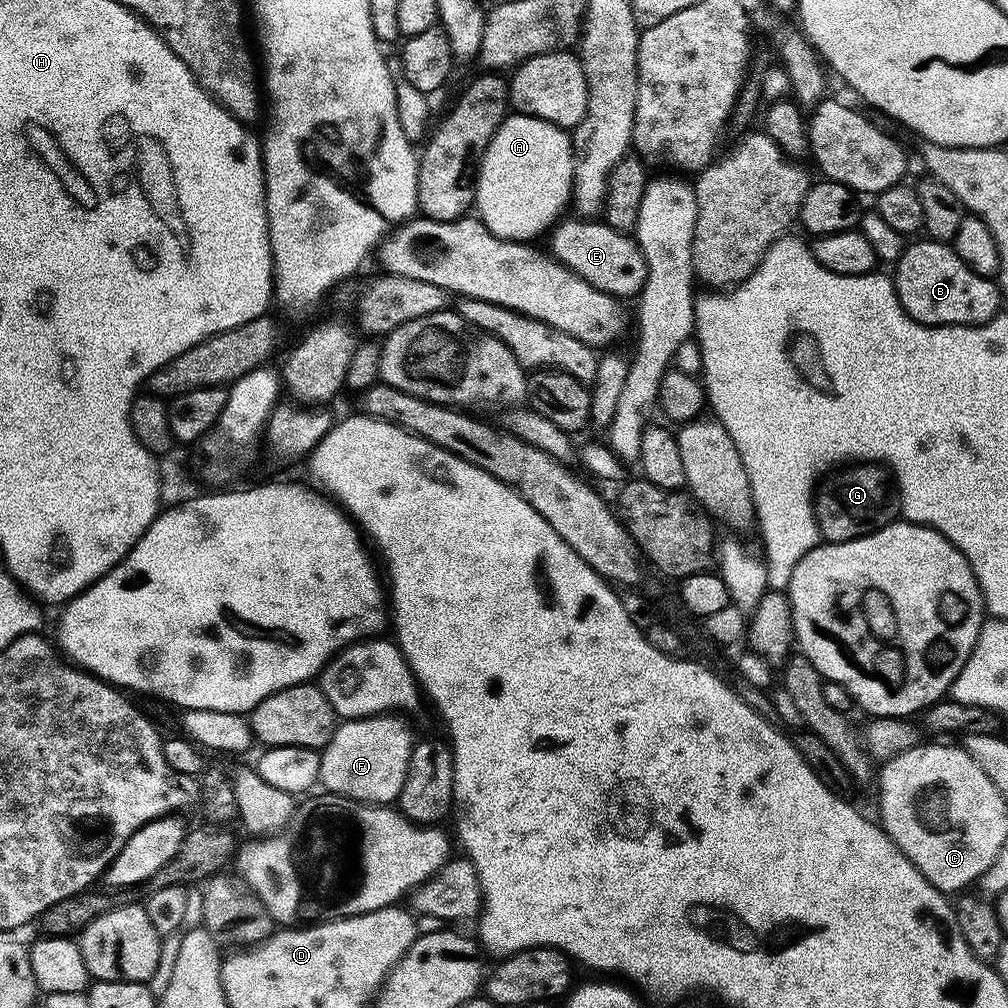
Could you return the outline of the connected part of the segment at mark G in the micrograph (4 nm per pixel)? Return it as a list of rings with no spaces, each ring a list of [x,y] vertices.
[[[856,462],[841,467],[825,475],[814,492],[814,519],[819,535],[834,544],[878,532],[897,516],[898,493],[889,473],[876,462]]]

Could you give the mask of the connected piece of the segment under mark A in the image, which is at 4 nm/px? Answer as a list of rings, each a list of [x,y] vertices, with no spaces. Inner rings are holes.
[[[524,113],[510,114],[504,120],[502,126],[499,127],[499,130],[495,132],[490,146],[484,151],[483,158],[480,160],[480,169],[477,172],[476,180],[476,203],[474,205],[480,221],[486,225],[492,234],[503,240],[519,242],[535,241],[534,238],[542,233],[545,235],[559,221],[559,218],[563,215],[561,213],[562,208],[566,202],[569,203],[571,201],[574,168],[575,152],[572,148],[571,135],[565,129],[557,127],[556,124],[548,123],[544,119],[527,116]]]

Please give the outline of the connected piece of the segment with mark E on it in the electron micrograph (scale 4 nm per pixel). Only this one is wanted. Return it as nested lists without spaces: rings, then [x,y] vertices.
[[[573,217],[561,219],[551,229],[551,255],[598,291],[618,300],[637,297],[645,286],[648,268],[635,239],[614,230],[605,221]]]

